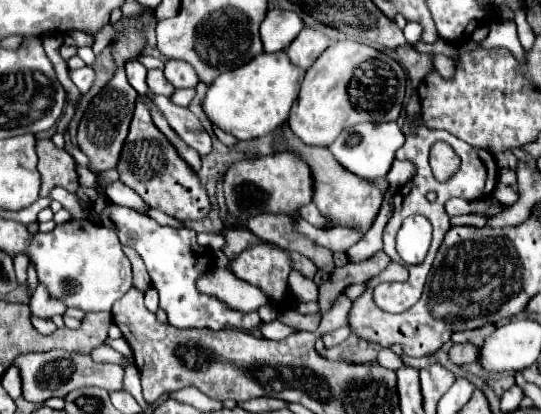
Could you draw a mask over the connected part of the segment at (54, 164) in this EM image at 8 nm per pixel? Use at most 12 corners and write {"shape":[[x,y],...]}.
{"shape":[[38,138],[40,188],[78,190],[76,162],[50,138]]}

